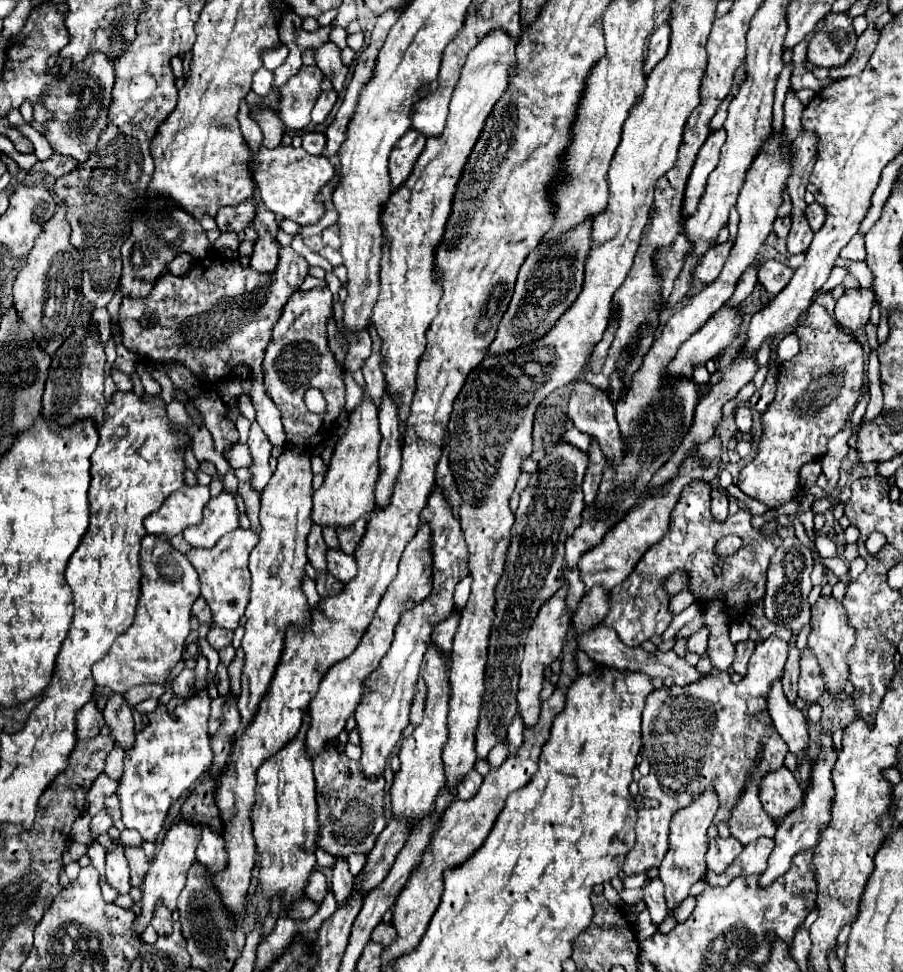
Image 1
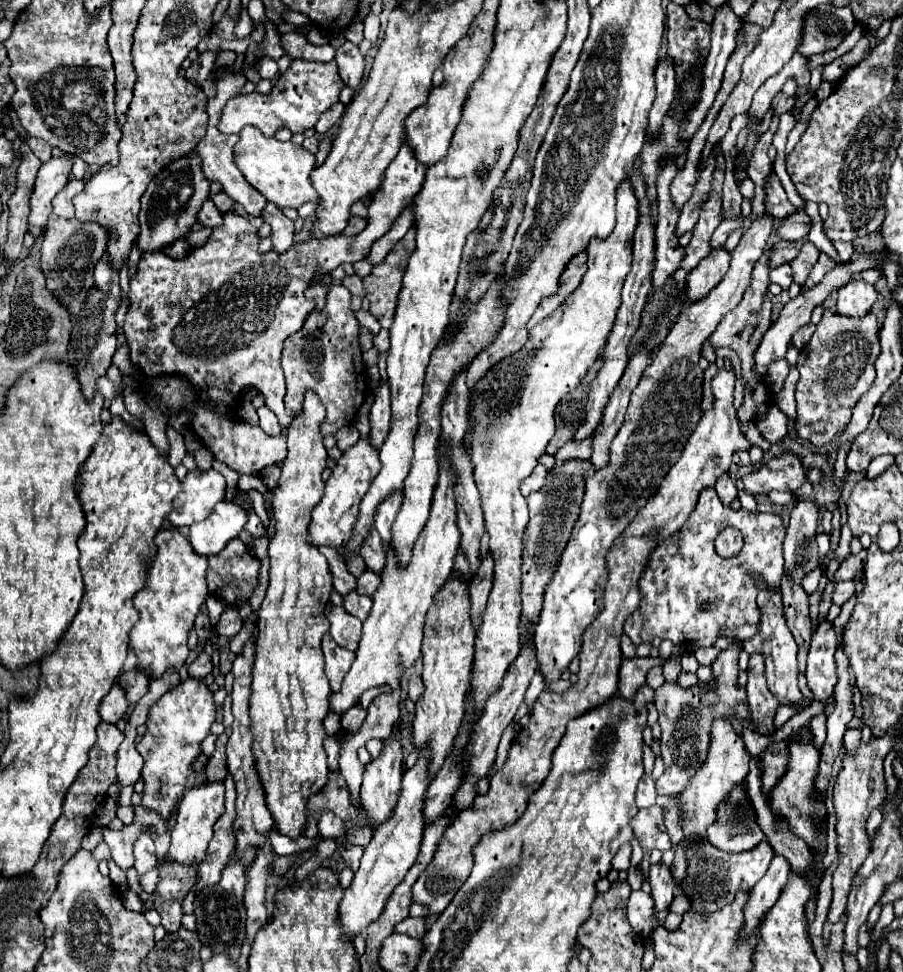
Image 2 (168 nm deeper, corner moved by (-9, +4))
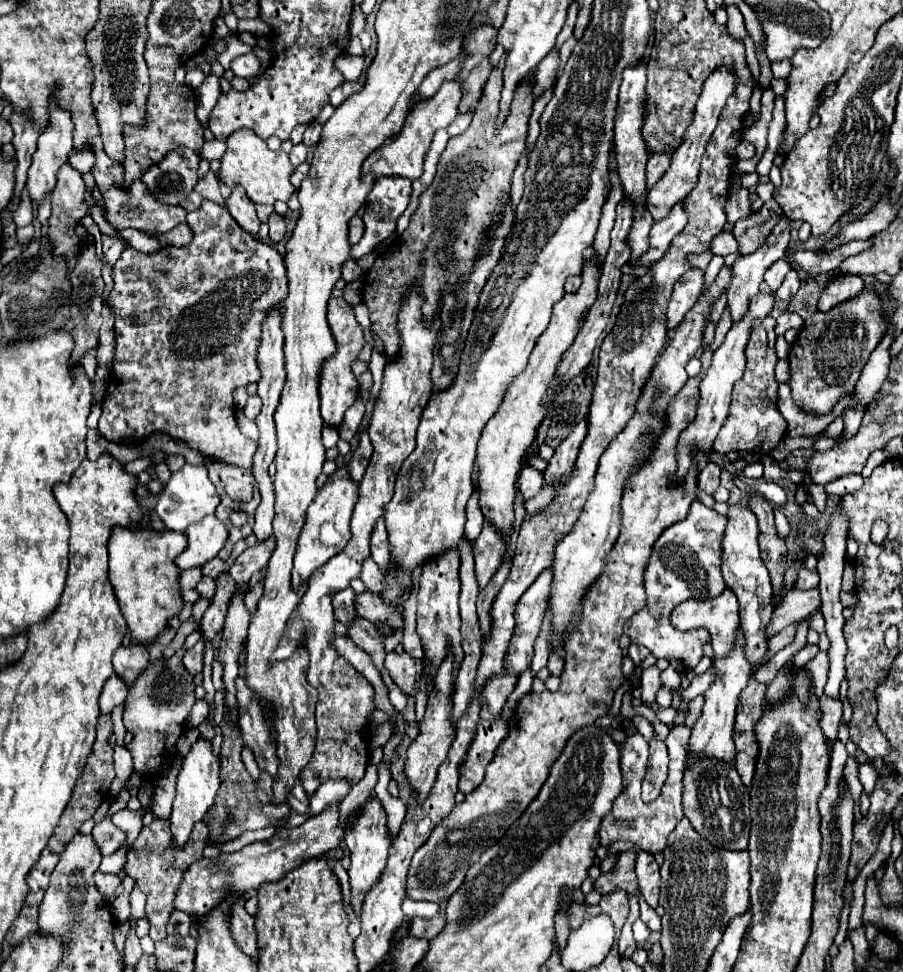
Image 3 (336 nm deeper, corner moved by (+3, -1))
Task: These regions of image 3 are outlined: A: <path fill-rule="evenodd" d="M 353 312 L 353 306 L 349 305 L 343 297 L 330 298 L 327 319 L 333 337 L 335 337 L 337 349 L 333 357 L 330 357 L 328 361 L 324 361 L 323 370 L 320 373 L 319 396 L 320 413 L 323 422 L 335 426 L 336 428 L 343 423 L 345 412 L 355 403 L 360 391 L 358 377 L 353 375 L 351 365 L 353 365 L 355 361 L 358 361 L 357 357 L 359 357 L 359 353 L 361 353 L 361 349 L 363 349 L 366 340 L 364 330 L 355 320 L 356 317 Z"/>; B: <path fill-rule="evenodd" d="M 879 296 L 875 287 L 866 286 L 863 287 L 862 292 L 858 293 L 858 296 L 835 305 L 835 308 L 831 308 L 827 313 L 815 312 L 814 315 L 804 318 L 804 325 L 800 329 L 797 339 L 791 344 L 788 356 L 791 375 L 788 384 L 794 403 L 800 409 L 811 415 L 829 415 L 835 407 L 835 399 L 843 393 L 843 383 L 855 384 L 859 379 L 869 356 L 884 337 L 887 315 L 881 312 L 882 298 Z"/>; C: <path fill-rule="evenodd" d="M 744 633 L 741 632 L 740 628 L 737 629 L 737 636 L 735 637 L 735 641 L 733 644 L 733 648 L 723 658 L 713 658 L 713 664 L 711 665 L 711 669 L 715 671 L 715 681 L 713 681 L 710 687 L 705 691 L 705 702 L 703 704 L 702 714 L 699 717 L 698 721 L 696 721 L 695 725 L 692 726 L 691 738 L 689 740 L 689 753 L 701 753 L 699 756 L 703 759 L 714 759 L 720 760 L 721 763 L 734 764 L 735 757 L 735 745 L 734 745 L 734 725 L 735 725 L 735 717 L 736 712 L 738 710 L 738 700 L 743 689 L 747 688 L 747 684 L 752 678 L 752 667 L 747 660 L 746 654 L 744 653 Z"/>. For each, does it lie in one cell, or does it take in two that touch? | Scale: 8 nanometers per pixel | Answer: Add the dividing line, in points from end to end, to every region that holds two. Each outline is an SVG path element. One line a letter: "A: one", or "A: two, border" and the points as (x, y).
A: one
B: one
C: one

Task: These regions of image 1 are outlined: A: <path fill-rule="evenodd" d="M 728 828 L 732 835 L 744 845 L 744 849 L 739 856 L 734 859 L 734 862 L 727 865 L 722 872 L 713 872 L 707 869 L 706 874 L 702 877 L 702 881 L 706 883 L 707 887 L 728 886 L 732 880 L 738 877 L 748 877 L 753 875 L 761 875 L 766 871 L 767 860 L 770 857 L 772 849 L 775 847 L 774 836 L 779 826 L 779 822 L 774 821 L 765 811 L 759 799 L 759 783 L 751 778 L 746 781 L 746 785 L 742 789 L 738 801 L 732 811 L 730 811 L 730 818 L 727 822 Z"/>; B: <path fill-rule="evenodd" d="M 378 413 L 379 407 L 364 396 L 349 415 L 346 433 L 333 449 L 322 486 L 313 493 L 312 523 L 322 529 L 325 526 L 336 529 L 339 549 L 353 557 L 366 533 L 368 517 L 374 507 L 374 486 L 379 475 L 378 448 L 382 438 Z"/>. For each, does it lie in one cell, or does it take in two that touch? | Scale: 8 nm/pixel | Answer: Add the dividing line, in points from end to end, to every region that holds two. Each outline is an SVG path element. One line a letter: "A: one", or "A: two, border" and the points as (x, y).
A: two, border (772, 839), (761, 836), (753, 842), (744, 845)
B: two, border (367, 518), (359, 518), (351, 526), (336, 529)

